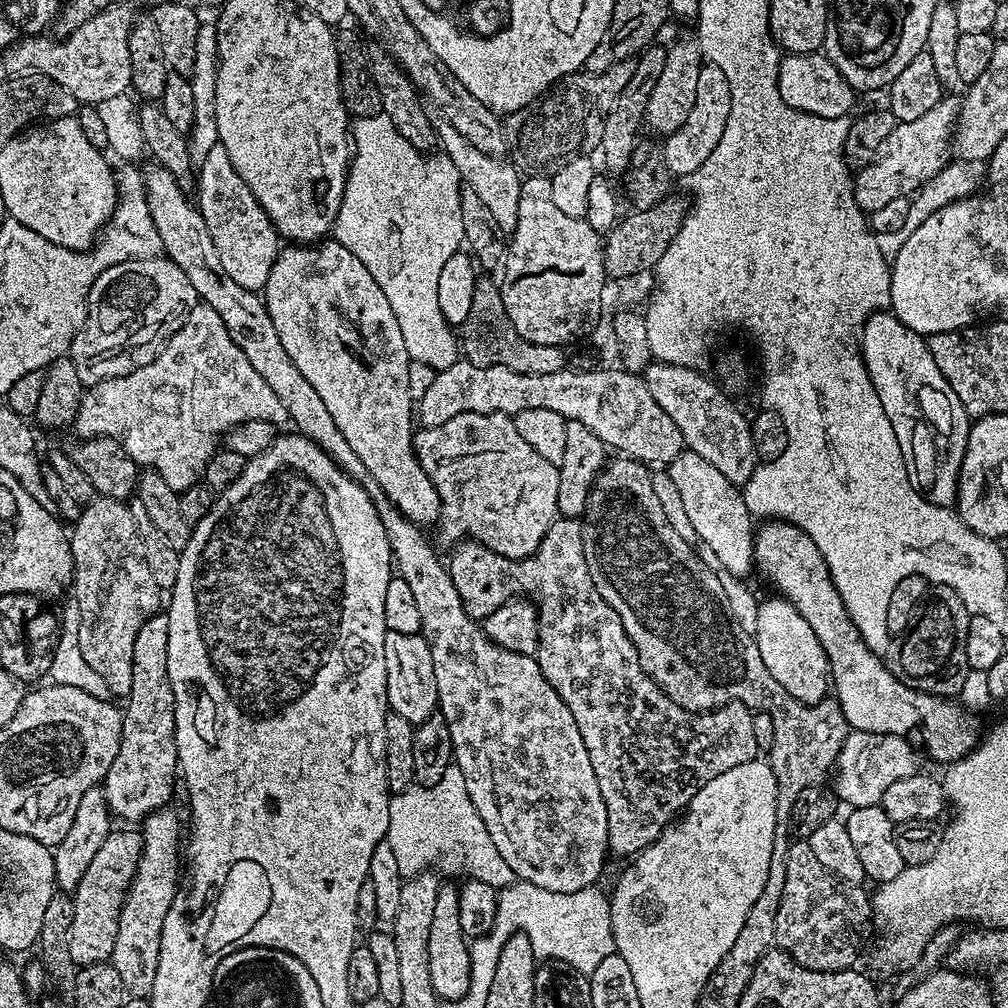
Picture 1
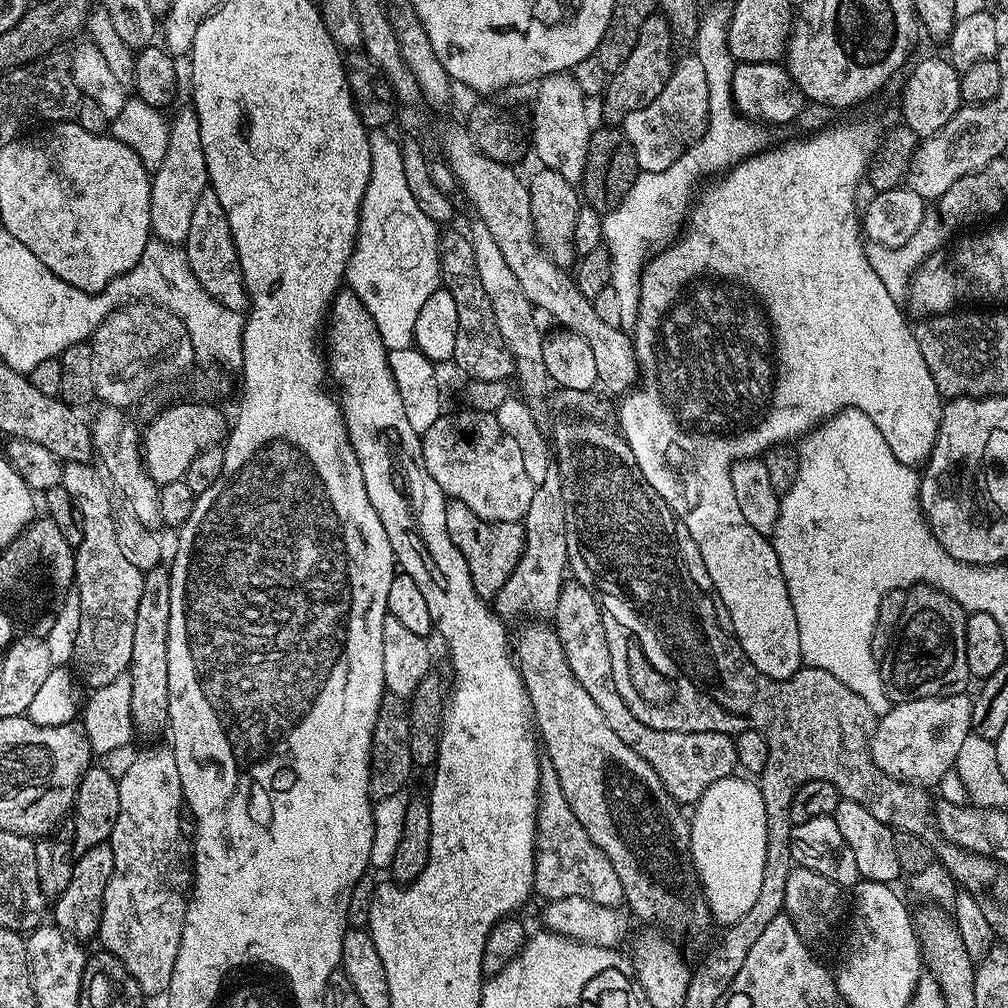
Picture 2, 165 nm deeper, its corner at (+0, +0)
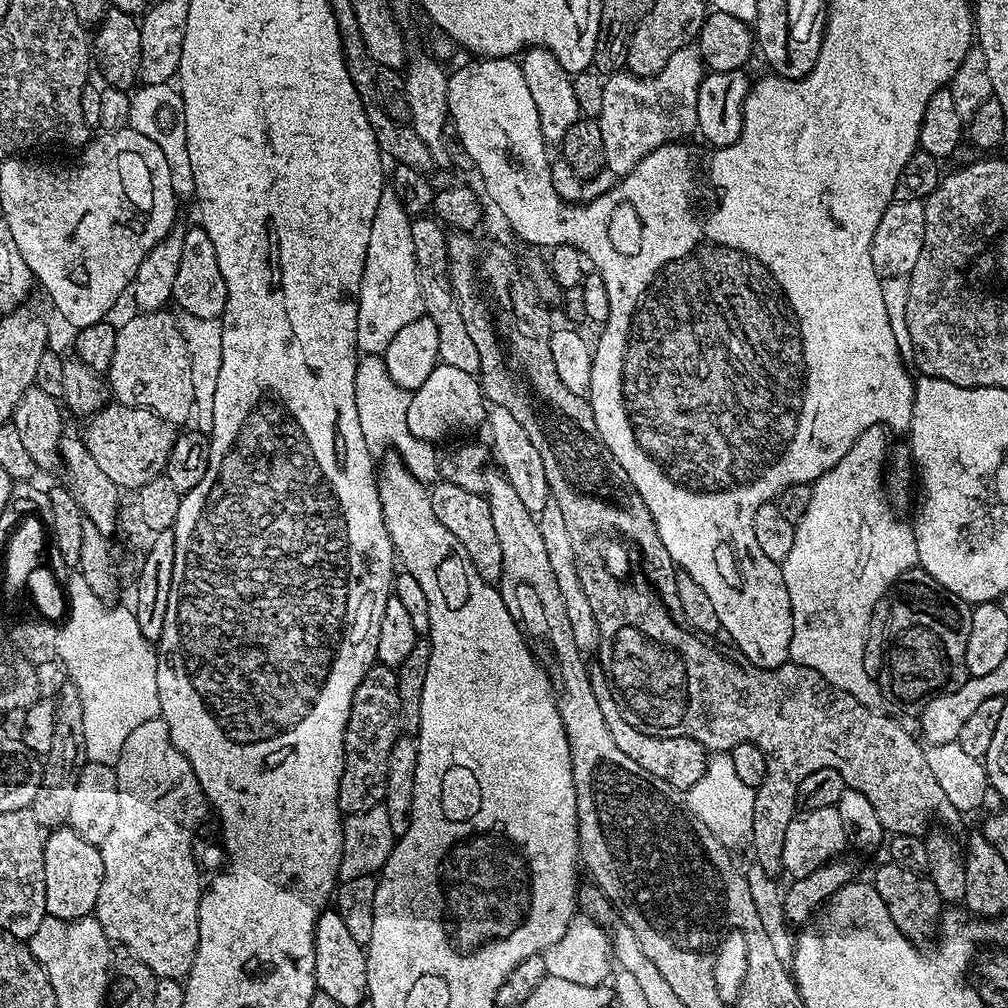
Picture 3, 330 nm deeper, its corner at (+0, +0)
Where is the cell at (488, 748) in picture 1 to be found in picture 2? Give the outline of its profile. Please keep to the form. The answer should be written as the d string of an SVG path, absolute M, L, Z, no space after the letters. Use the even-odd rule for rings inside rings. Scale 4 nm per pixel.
M551 766L540 769L540 799L536 805L536 887L545 901L562 898L584 898L604 908L624 900L622 882L614 874L614 866L586 834L582 822L574 818L570 802L562 794L562 786Z

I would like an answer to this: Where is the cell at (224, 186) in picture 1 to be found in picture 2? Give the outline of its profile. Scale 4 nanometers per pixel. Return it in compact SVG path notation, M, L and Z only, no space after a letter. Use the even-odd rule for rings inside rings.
M211 186L204 189L194 205L194 214L190 217L190 234L186 234L182 247L188 256L190 270L202 286L202 290L206 290L206 294L213 296L218 302L222 302L222 306L243 313L249 305L248 288L242 278L226 212L222 210L222 202L218 202L218 194L214 194Z

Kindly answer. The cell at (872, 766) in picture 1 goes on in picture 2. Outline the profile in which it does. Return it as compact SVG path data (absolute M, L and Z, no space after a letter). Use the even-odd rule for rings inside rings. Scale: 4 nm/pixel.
M961 694L959 696L935 696L934 698L922 698L921 700L911 700L910 702L902 702L901 704L892 704L886 715L879 717L876 733L872 736L872 757L878 767L886 774L890 774L896 780L903 780L906 784L914 784L925 790L931 789L931 784L936 784L948 771L957 767L960 751L962 750L962 742L966 742L966 738L972 732L972 706L974 700L971 695Z

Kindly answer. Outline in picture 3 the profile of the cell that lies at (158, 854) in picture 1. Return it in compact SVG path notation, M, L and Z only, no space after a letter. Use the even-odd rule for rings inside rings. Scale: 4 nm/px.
M159 718L150 722L142 722L142 726L134 729L134 734L126 738L122 746L122 754L114 765L116 777L118 778L118 819L106 837L106 842L99 845L102 854L102 866L104 877L102 878L102 890L98 890L98 902L96 903L96 921L102 926L102 930L108 935L113 945L128 948L128 956L133 960L140 960L148 967L157 978L161 980L183 981L187 977L190 966L194 966L194 954L198 950L198 906L200 905L200 893L202 891L202 880L200 884L200 872L196 869L197 853L192 850L192 836L195 834L198 822L203 821L210 812L208 799L204 797L202 786L190 766L190 762L170 742L170 730L166 722Z

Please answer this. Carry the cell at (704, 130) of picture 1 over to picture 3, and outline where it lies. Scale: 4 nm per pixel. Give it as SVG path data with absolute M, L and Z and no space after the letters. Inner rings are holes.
M676 46L672 48L670 58L656 76L633 76L627 70L609 75L604 80L602 90L602 110L598 117L602 138L603 167L619 178L630 174L646 154L658 150L667 144L687 141L691 132L697 131L698 122L698 90L706 75L703 60L699 51L692 46Z

